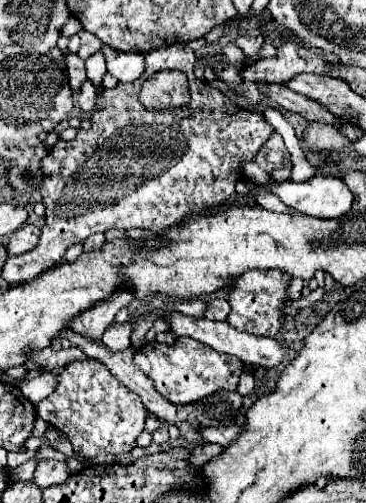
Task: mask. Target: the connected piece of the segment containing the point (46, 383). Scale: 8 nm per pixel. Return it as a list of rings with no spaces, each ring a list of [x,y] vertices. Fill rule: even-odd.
[[[42,373],[42,375],[34,377],[34,379],[28,379],[28,381],[24,379],[24,381],[20,381],[18,387],[20,387],[22,395],[36,405],[38,401],[42,401],[44,397],[48,397],[48,395],[54,391],[54,387],[56,387],[56,375]]]

